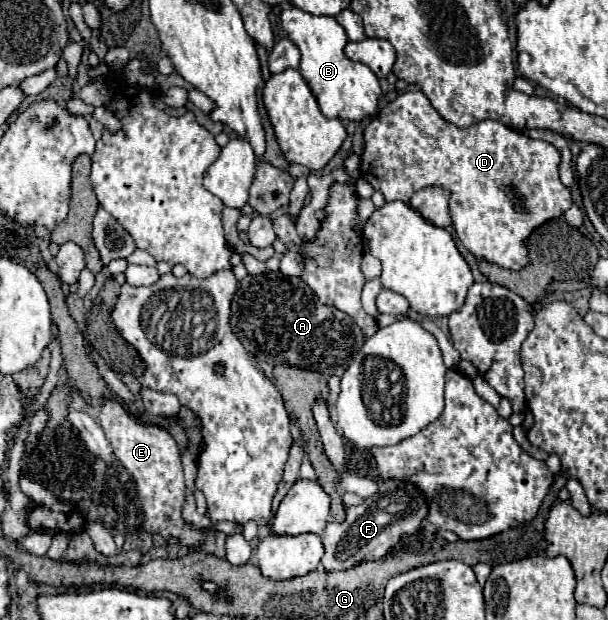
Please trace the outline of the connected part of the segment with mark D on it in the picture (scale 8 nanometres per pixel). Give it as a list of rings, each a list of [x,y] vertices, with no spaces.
[[[409,91],[409,93],[403,93],[399,95],[397,99],[393,99],[391,103],[387,103],[379,113],[377,117],[371,119],[371,123],[365,127],[365,149],[363,149],[363,155],[361,155],[361,175],[365,181],[369,181],[375,189],[379,189],[383,195],[385,195],[385,201],[395,201],[395,199],[401,199],[401,201],[409,201],[413,193],[417,193],[419,189],[423,187],[431,187],[431,185],[441,185],[445,189],[451,191],[451,217],[453,217],[453,227],[457,231],[457,237],[461,239],[461,243],[467,247],[467,251],[471,251],[477,259],[483,259],[483,261],[489,261],[489,263],[497,263],[505,269],[511,269],[511,271],[519,271],[523,269],[525,265],[531,263],[531,259],[527,257],[527,239],[529,235],[539,229],[545,221],[549,219],[555,219],[555,217],[561,217],[571,205],[571,191],[561,183],[559,179],[559,163],[561,163],[561,151],[557,147],[553,147],[551,143],[547,141],[535,141],[531,137],[527,137],[525,133],[519,133],[499,121],[493,121],[493,119],[485,119],[485,121],[479,121],[471,127],[457,127],[453,123],[447,123],[431,105],[431,101],[421,93],[421,91]]]

